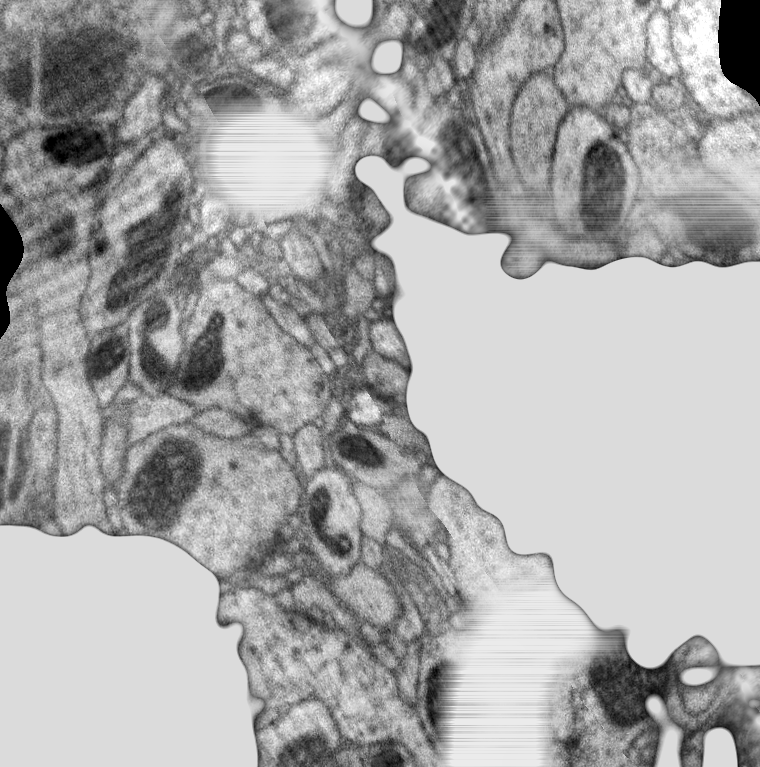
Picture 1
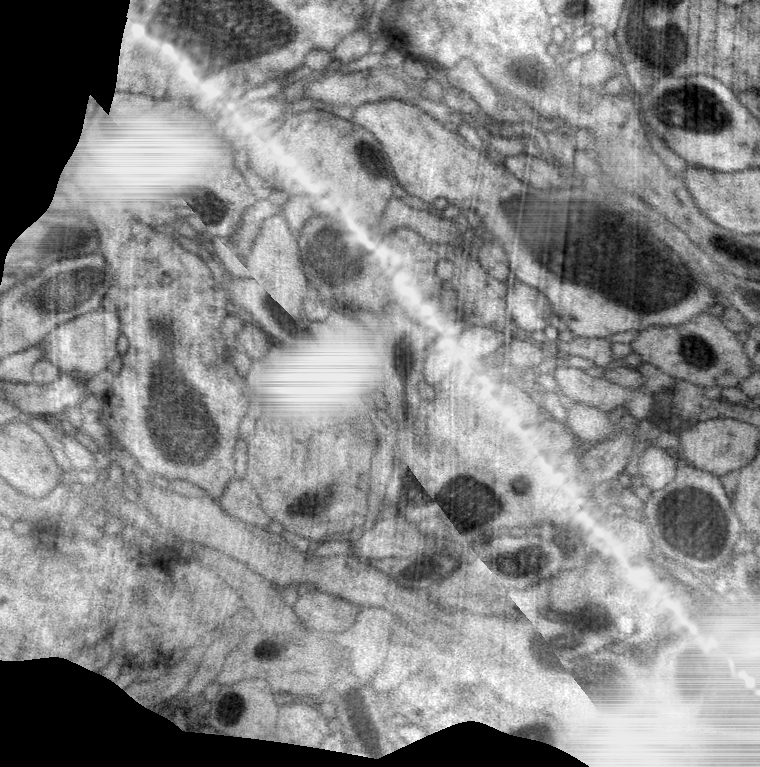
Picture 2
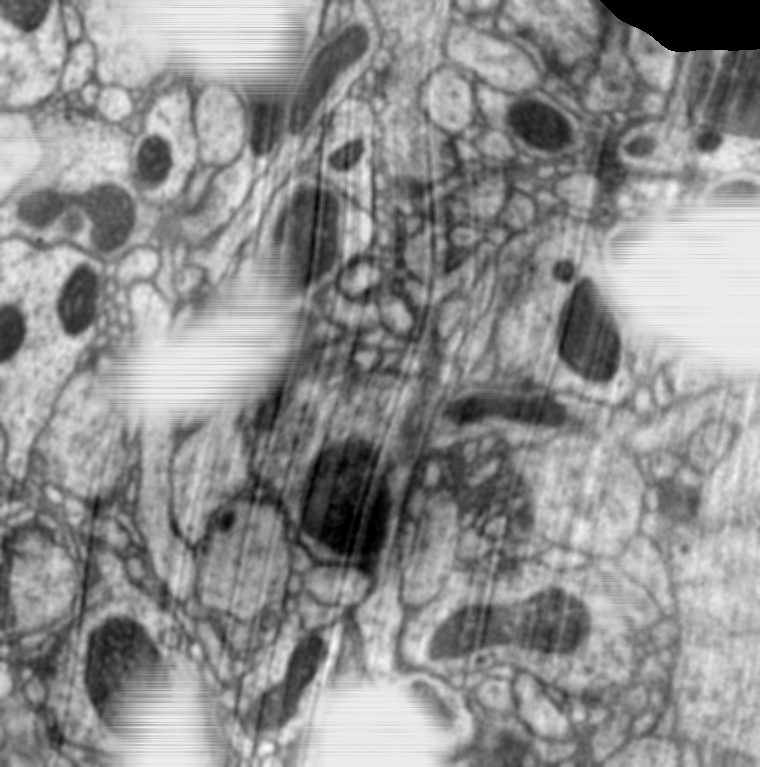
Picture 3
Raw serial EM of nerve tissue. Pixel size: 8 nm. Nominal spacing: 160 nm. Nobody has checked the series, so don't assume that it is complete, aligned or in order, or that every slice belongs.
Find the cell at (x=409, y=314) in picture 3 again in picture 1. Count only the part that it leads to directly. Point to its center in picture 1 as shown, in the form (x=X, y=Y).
(x=369, y=409)

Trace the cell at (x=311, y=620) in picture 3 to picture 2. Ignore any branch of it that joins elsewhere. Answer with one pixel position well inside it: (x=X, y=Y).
(x=249, y=221)

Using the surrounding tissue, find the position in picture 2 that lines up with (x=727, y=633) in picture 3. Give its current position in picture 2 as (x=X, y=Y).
(x=142, y=580)

